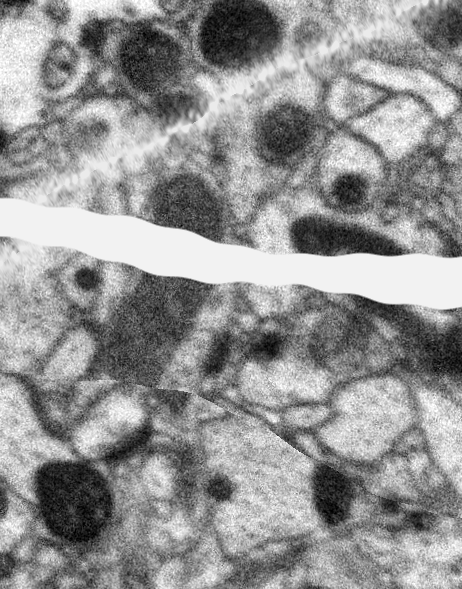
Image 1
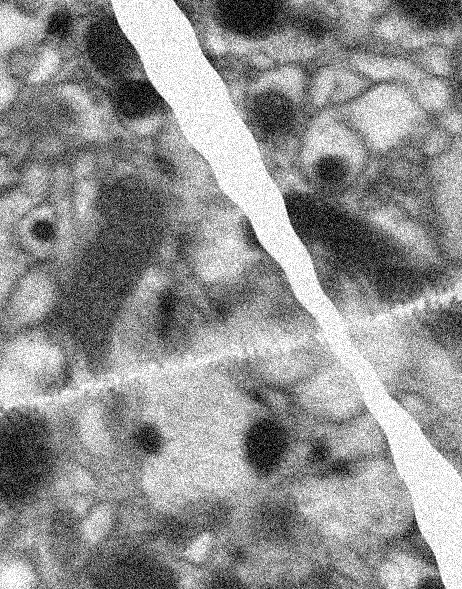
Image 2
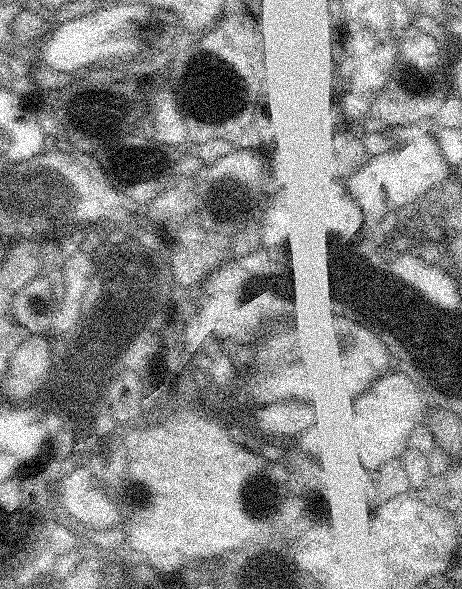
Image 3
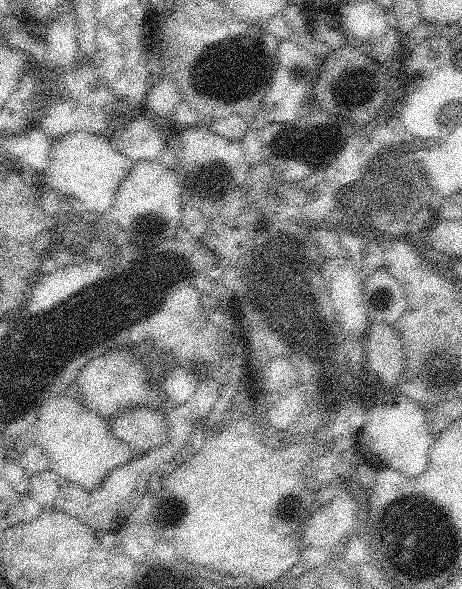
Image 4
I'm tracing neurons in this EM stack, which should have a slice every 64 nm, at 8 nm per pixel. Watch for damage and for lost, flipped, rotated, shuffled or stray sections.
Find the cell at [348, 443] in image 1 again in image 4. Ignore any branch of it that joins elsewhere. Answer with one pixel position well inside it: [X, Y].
[81, 451]

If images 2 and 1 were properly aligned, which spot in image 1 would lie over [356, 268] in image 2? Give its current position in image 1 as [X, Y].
[380, 323]

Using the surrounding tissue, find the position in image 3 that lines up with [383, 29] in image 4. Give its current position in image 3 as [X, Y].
[54, 52]

